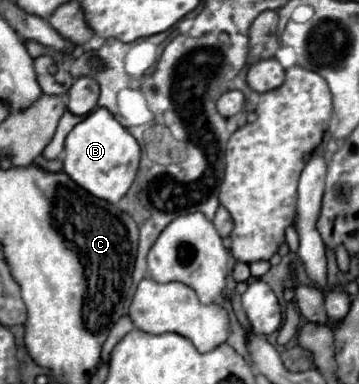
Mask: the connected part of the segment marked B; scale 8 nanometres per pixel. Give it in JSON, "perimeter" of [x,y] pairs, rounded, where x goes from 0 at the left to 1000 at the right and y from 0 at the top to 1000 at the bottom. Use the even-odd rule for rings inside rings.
{"perimeter":[[[287,279],[253,289],[181,362],[175,445],[259,513],[331,529],[359,497],[387,435],[387,372],[376,357]]]}

